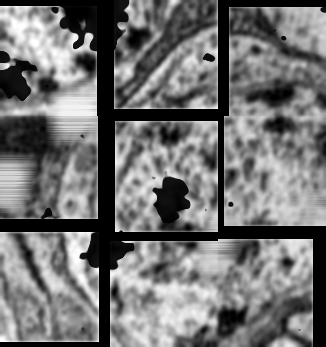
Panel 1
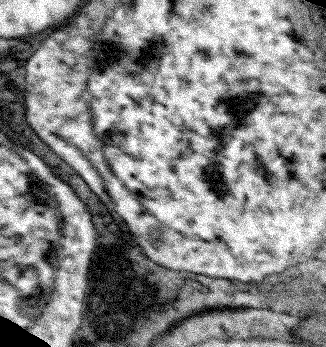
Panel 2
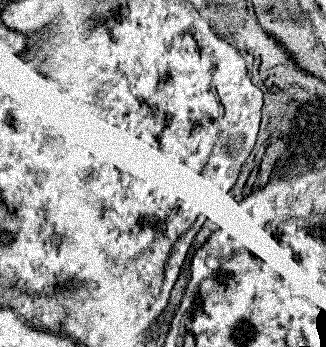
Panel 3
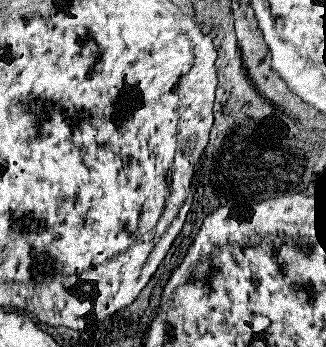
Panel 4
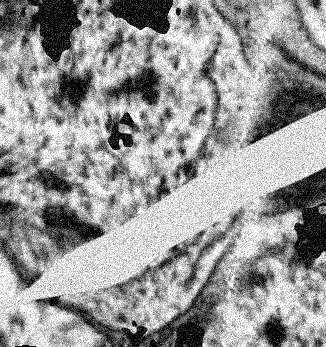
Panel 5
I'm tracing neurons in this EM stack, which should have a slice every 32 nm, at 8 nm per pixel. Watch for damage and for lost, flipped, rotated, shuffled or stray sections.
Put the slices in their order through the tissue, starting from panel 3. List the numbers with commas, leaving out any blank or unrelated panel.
3, 1, 5, 2, 4

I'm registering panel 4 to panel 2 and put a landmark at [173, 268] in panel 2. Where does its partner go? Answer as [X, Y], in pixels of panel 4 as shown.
[213, 118]

